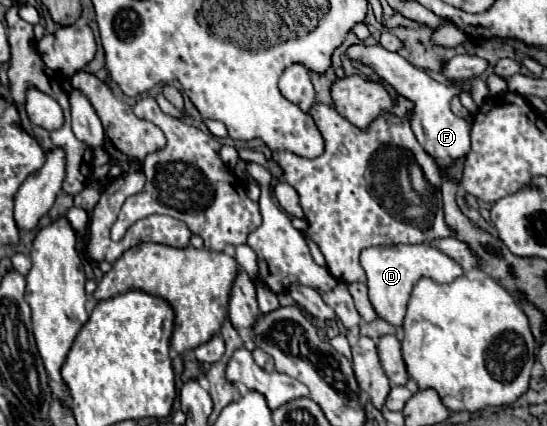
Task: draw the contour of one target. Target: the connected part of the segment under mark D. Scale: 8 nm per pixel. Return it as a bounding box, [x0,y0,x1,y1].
[360,244,462,326]

